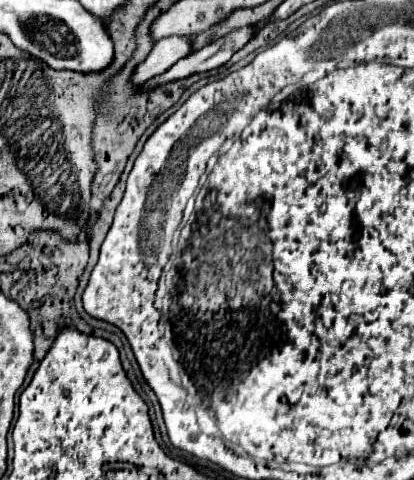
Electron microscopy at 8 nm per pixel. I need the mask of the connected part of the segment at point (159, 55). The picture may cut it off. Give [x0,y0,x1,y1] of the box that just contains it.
[132,37,192,83]

